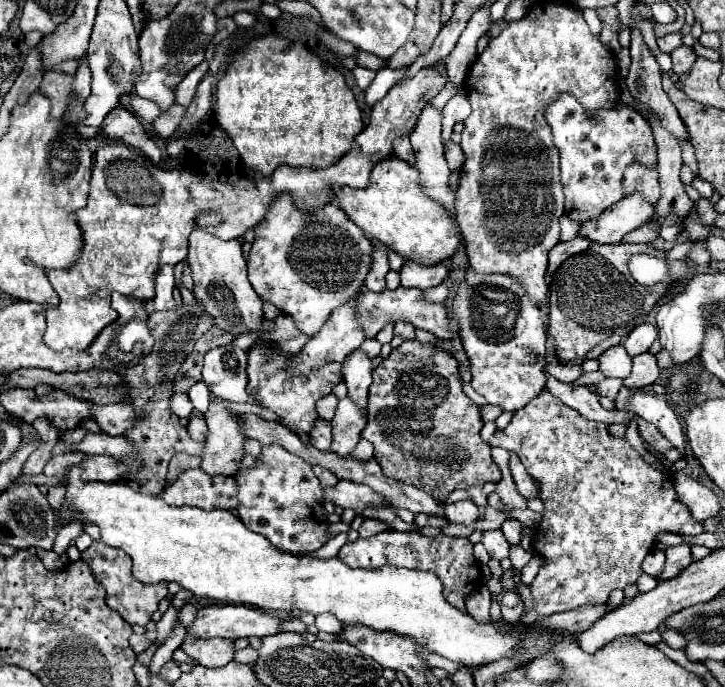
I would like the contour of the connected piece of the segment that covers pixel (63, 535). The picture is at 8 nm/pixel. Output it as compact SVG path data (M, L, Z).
M71 522L63 526L63 529L57 533L57 539L53 543L53 551L57 555L63 555L67 551L67 547L71 545L71 541L75 537L79 537L83 532L83 526L79 522Z

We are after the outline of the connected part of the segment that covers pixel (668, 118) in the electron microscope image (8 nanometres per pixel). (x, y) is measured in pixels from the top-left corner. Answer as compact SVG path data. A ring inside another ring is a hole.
M635 26L630 27L630 36L631 67L625 75L625 83L631 95L637 95L637 99L649 103L649 107L653 107L653 111L661 115L665 127L669 127L669 133L673 137L687 139L685 125L681 123L677 109L673 107L673 103L669 103L669 97L661 87L661 69L653 51L645 45L641 31Z

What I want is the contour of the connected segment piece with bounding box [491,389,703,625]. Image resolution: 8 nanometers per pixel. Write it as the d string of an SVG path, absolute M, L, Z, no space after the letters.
M543 389L523 409L515 411L511 423L493 435L491 445L505 447L519 455L527 473L539 483L539 499L545 503L543 521L533 535L533 549L541 553L545 565L531 583L535 605L531 611L523 613L523 625L553 613L573 611L583 605L605 605L613 589L625 589L627 585L637 583L643 575L641 563L659 533L703 533L703 523L693 519L691 511L677 499L665 457L659 457L663 467L653 467L629 445L625 437L611 435L607 423L585 419L579 411L553 397L547 389Z

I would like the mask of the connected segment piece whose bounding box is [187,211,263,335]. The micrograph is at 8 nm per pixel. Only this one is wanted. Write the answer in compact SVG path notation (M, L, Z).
M201 211L197 215L195 229L189 237L187 263L191 267L193 281L195 281L193 293L197 299L201 299L203 307L213 317L215 325L233 335L241 335L245 331L261 329L261 321L263 321L261 297L253 291L253 287L247 279L247 263L243 259L241 243L237 239L223 241L205 229L205 227L219 225L221 219L223 217L217 211Z

